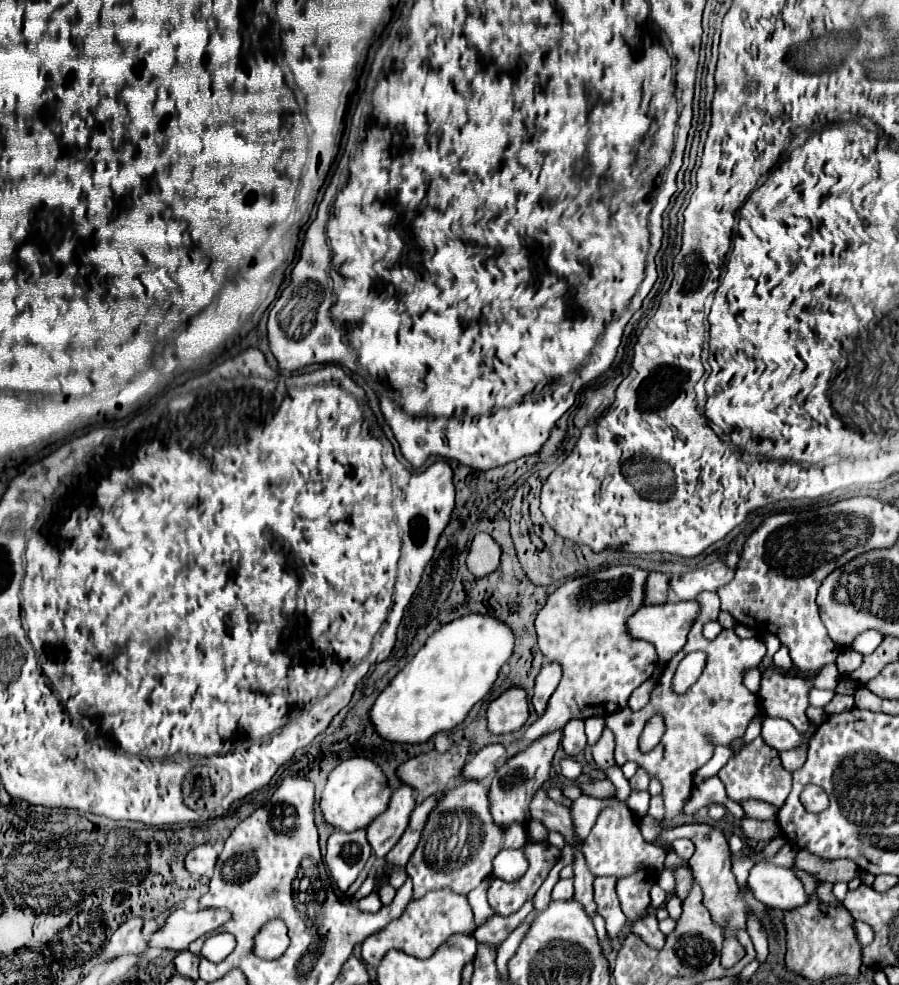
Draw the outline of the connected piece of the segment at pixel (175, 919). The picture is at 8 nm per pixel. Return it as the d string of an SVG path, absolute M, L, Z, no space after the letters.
M216 908L194 910L194 912L176 910L166 920L164 928L158 934L154 934L152 944L158 948L186 950L190 942L218 930L228 920L230 920L228 910L216 910Z

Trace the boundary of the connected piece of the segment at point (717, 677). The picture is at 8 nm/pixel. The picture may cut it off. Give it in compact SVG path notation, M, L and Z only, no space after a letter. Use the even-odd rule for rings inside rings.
M704 592L696 598L696 602L700 602L702 610L700 610L700 616L696 618L696 622L692 624L688 642L664 668L656 688L650 694L648 706L644 706L638 712L632 712L628 708L628 710L614 712L612 716L606 716L606 726L612 730L614 740L616 740L616 754L614 754L616 764L622 766L624 762L634 760L638 766L646 768L650 772L650 776L658 776L662 780L662 784L664 784L662 796L664 796L664 810L666 810L664 822L670 822L672 818L682 814L682 808L686 806L686 800L692 794L694 772L698 768L702 768L712 758L714 746L718 746L718 744L728 746L734 738L744 736L748 722L760 712L760 708L758 708L760 702L750 690L746 690L746 686L742 684L742 676L748 668L754 668L762 662L762 658L766 656L766 644L760 638L740 640L730 630L720 632L714 640L706 640L702 636L702 626L706 622L718 618L720 600L718 600L716 592L714 594ZM694 650L706 652L706 666L704 666L700 678L690 686L690 690L686 694L676 694L672 690L672 678L674 678L676 666L686 654L694 652ZM654 714L660 714L664 718L666 732L664 732L660 744L654 748L654 752L642 754L638 750L638 736L640 736L644 724Z

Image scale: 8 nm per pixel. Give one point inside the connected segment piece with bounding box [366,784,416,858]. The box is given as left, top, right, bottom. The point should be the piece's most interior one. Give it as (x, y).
(383, 833)

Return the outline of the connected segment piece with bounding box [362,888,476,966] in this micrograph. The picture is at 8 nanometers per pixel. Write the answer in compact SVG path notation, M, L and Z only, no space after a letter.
M448 888L434 890L422 896L420 900L410 900L408 908L402 912L400 918L386 924L380 932L368 936L362 942L362 960L370 966L378 966L390 948L398 948L398 950L404 950L406 954L426 958L426 956L432 956L432 952L436 952L436 948L440 948L440 944L444 944L450 936L454 934L472 936L474 928L476 924L474 924L472 908L464 894L448 892Z

